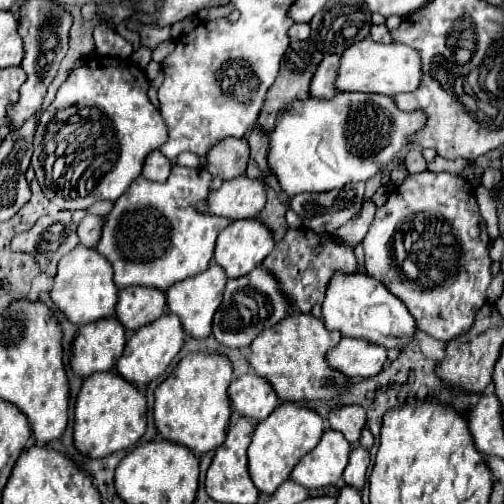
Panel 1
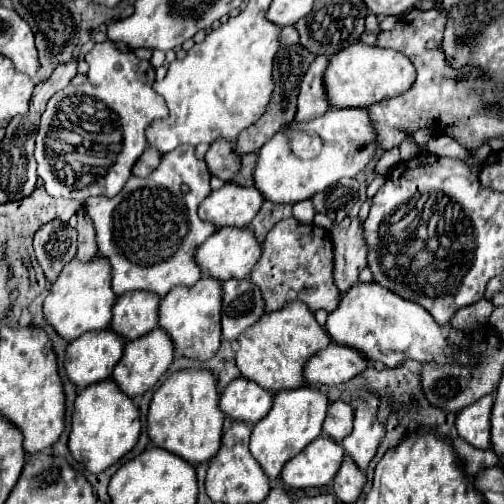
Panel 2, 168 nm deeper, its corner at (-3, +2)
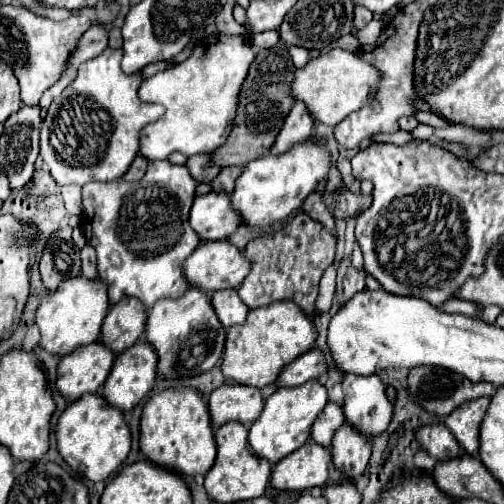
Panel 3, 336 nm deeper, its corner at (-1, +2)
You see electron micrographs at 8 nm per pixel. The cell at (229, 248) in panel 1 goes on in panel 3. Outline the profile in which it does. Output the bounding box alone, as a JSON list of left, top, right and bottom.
[183,240,249,292]

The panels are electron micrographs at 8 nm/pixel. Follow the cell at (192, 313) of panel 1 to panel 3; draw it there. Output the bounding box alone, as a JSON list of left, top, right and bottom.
[145,288,225,378]

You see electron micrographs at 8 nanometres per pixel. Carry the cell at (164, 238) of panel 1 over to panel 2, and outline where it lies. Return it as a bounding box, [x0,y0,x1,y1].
[85,146,217,298]

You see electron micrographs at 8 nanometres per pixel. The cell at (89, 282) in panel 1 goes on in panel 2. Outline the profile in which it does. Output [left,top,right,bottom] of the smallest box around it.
[43,258,117,342]

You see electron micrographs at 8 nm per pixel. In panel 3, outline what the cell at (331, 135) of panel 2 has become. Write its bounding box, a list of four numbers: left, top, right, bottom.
[231,140,331,226]

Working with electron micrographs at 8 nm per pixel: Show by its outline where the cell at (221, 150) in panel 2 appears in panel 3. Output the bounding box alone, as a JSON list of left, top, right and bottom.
[187,154,221,182]

